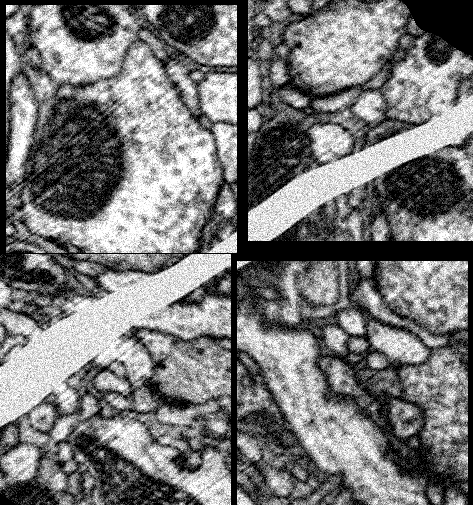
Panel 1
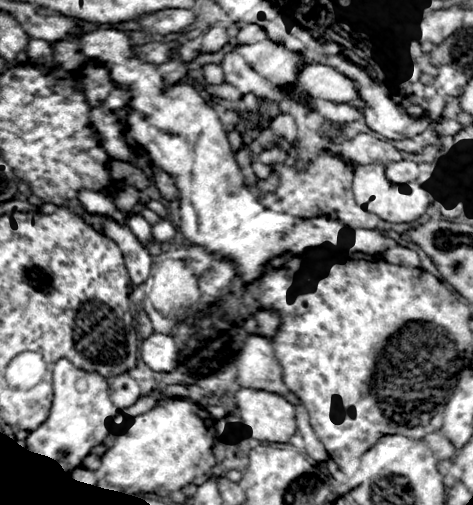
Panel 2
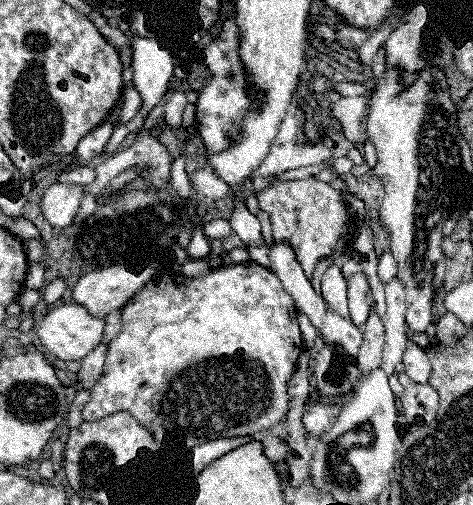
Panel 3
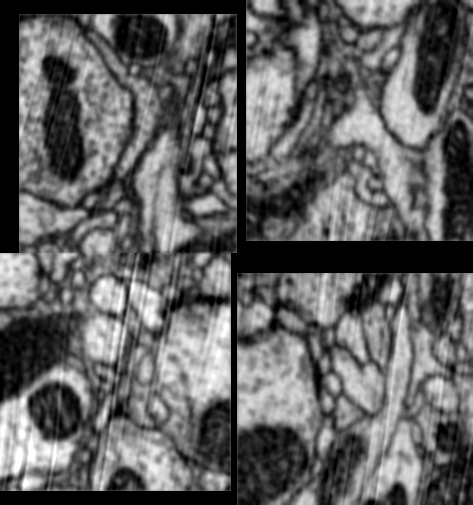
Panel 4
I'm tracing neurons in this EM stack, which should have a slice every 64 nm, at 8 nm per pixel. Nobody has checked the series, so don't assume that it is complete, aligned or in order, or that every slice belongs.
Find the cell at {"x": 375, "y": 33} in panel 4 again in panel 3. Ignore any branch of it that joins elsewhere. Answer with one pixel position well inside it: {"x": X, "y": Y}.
{"x": 350, "y": 37}

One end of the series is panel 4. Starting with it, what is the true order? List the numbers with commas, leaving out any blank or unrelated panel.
4, 3, 1, 2

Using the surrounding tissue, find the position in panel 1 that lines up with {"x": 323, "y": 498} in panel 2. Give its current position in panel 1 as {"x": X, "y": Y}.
{"x": 167, "y": 19}

